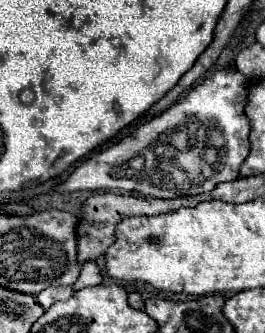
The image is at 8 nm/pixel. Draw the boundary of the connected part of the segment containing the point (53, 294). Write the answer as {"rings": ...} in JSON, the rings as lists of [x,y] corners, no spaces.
{"rings":[[[48,287],[48,289],[44,289],[36,299],[38,299],[38,303],[40,303],[44,309],[48,309],[48,307],[54,305],[56,301],[70,299],[72,293],[74,293],[72,287]]]}

